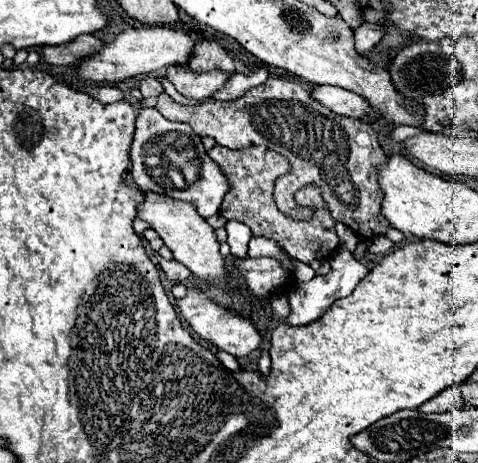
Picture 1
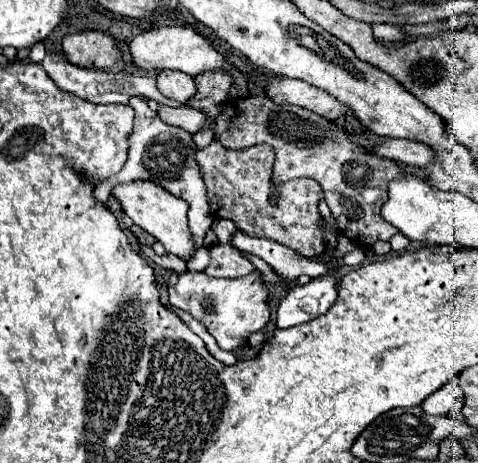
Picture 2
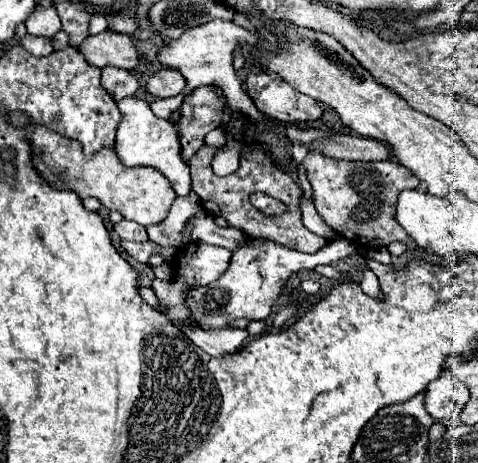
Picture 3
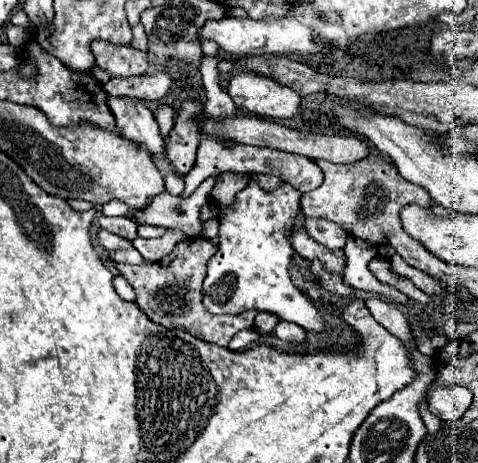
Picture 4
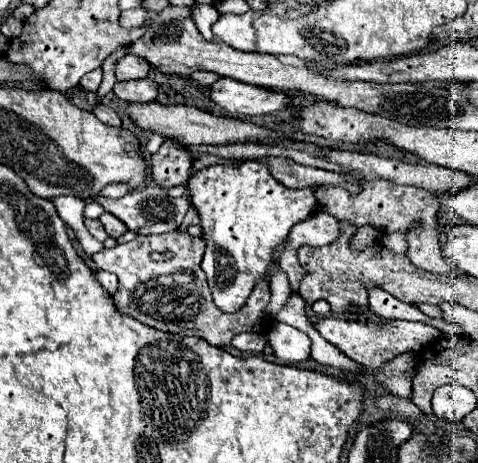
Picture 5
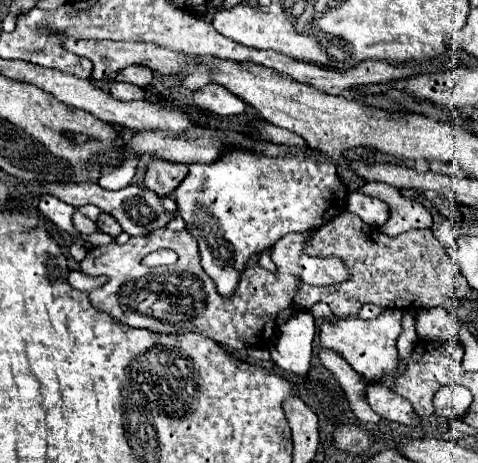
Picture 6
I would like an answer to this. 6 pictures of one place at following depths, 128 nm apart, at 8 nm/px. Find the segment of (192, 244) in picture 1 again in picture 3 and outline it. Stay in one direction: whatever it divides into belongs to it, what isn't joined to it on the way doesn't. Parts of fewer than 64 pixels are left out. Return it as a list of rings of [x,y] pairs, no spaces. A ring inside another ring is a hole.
[[[8,112],[8,124],[12,124],[14,128],[24,128],[28,132],[32,146],[32,164],[52,188],[76,192],[80,198],[98,198],[100,204],[104,204],[108,210],[118,210],[124,218],[134,220],[142,226],[158,224],[168,214],[176,192],[156,168],[128,168],[120,162],[114,148],[102,148],[94,156],[86,156],[80,142],[42,128],[30,122],[30,118],[20,112]]]

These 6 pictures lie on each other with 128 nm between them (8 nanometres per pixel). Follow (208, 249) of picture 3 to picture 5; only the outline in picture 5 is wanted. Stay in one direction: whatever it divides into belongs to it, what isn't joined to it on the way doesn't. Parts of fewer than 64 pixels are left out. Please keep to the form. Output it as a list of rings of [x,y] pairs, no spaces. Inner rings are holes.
[[[174,230],[158,236],[136,236],[128,244],[120,244],[114,248],[104,248],[92,254],[92,262],[100,270],[114,272],[118,276],[118,292],[112,296],[116,308],[162,332],[172,334],[192,334],[204,338],[212,346],[230,346],[232,338],[242,332],[258,332],[266,334],[266,306],[270,304],[270,280],[258,282],[248,302],[234,314],[222,314],[212,300],[206,274],[200,268],[202,262],[202,238],[194,238],[186,232]],[[170,250],[174,256],[168,262],[152,262],[150,252]]]

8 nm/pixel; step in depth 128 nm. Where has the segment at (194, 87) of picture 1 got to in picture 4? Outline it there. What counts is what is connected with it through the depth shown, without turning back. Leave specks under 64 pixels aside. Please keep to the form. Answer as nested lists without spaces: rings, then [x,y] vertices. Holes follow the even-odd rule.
[[[158,72],[154,76],[110,78],[110,82],[106,82],[102,88],[108,96],[156,102],[168,94],[170,86],[172,86],[172,76],[166,72]]]

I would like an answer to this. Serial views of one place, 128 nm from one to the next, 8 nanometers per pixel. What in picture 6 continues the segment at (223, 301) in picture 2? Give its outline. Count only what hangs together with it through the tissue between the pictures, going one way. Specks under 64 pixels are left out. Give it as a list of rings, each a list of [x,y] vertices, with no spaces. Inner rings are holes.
[[[250,122],[250,136],[260,142],[272,142],[286,146],[286,154],[280,158],[268,158],[264,154],[258,154],[246,146],[228,146],[224,154],[210,164],[192,164],[188,176],[182,180],[182,184],[174,192],[174,200],[178,204],[178,212],[186,222],[186,230],[196,238],[200,246],[202,256],[202,268],[204,272],[216,282],[218,292],[222,296],[230,296],[236,286],[240,272],[246,268],[246,262],[252,258],[252,254],[258,254],[260,250],[272,248],[274,242],[278,242],[282,236],[290,232],[306,232],[324,226],[340,212],[346,210],[346,198],[348,188],[340,180],[336,166],[328,160],[316,160],[306,154],[306,142],[278,126],[272,126],[268,122]],[[386,308],[380,312],[380,316],[372,320],[360,320],[352,316],[352,318],[336,318],[332,322],[324,321],[320,326],[320,344],[322,348],[340,354],[368,384],[376,384],[380,378],[398,370],[396,340],[402,332],[400,320],[402,320],[400,310]]]

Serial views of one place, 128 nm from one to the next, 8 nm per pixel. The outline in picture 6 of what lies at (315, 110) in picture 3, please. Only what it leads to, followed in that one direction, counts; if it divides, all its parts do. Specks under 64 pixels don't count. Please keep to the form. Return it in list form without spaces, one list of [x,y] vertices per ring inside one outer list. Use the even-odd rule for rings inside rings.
[[[206,84],[204,88],[194,92],[194,104],[202,110],[214,112],[218,116],[232,116],[232,114],[244,114],[248,110],[246,104],[238,96],[232,96],[226,88],[220,88],[218,84]]]

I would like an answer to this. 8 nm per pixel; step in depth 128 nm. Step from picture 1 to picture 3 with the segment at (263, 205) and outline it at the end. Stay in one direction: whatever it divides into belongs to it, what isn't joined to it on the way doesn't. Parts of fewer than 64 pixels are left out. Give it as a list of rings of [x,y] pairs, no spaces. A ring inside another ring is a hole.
[[[202,146],[196,156],[192,156],[190,160],[190,172],[192,172],[192,188],[194,192],[200,196],[202,206],[214,214],[214,216],[222,216],[230,226],[246,232],[252,238],[268,238],[274,240],[276,244],[286,244],[288,248],[294,248],[298,252],[318,252],[326,240],[312,234],[304,224],[302,224],[302,214],[300,214],[300,188],[298,184],[286,174],[280,172],[272,160],[268,158],[266,150],[262,146],[256,146],[252,150],[246,150],[242,160],[240,160],[240,168],[224,178],[218,178],[212,168],[210,162],[216,154],[216,148],[210,146]],[[252,192],[264,192],[268,196],[274,196],[278,200],[282,200],[286,204],[286,212],[278,218],[264,218],[250,202],[248,196]]]

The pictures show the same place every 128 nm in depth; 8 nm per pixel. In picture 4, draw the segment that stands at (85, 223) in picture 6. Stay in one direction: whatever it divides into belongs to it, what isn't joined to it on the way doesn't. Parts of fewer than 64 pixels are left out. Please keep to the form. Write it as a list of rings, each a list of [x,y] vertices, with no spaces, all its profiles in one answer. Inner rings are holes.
[[[100,228],[98,230],[98,242],[106,248],[106,250],[118,250],[118,248],[132,248],[132,244],[128,242],[128,240],[124,240],[124,238],[120,238],[120,236],[116,236],[116,234],[110,234],[110,232],[106,232],[104,228]]]

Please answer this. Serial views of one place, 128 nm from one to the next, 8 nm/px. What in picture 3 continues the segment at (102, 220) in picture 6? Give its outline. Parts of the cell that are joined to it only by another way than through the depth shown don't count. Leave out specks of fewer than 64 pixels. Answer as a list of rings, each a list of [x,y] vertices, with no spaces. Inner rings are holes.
[[[122,220],[122,222],[114,224],[112,228],[122,240],[134,240],[134,242],[146,242],[148,240],[146,228],[136,224],[136,222],[132,222],[132,220]]]

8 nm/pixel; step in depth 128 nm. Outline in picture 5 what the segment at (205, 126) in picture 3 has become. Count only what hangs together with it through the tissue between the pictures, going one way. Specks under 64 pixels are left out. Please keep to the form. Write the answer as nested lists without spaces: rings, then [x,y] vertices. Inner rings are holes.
[[[166,140],[160,150],[150,158],[150,170],[152,180],[162,188],[180,186],[188,180],[192,170],[192,158],[188,158],[188,152],[182,150],[180,144],[172,144],[172,140]]]

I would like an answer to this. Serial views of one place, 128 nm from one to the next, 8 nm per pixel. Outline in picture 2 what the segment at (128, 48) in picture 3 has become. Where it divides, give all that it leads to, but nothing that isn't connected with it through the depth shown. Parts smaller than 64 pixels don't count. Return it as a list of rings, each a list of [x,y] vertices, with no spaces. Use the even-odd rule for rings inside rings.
[[[100,30],[70,34],[62,40],[60,48],[66,58],[80,68],[106,70],[122,60],[122,50],[116,46],[116,40]]]

